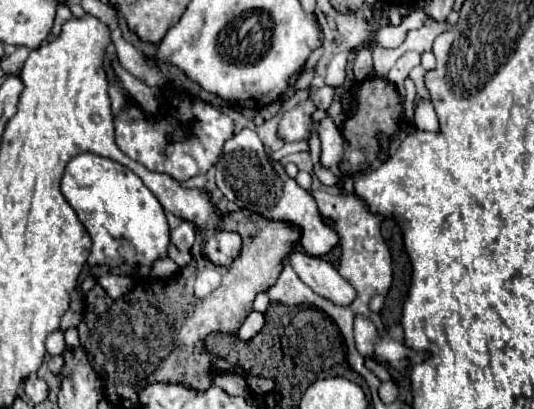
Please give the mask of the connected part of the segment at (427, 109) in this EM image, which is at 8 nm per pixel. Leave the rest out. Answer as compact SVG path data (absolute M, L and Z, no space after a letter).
M417 99L417 109L415 109L415 125L423 131L437 131L437 115L429 99Z

